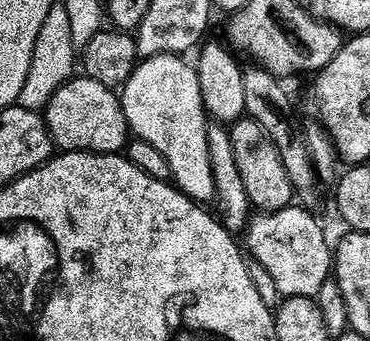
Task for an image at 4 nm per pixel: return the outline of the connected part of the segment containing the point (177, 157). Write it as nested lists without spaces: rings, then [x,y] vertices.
[[[178,54],[146,58],[122,88],[120,100],[130,132],[138,140],[155,147],[171,163],[174,184],[185,196],[205,205],[216,198],[211,171],[209,116],[202,103],[197,70],[184,61]]]

